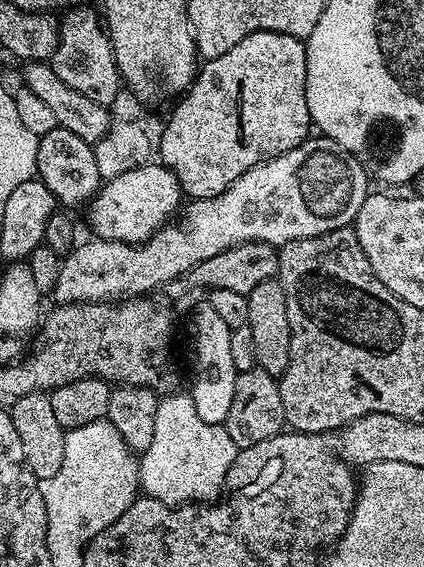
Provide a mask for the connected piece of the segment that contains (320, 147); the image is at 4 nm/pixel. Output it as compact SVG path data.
M312 135L293 150L253 166L253 170L245 170L245 174L241 174L241 178L237 178L237 182L233 182L233 186L229 186L221 194L204 200L191 200L188 208L186 205L182 209L183 225L180 228L164 226L142 244L126 244L124 240L98 238L90 238L84 244L83 241L76 243L62 257L53 296L59 304L89 304L111 302L128 294L147 294L150 288L162 289L172 280L186 277L190 268L205 262L205 258L213 258L213 254L221 254L221 250L230 248L232 244L260 240L266 244L282 246L294 240L320 236L354 225L357 210L361 210L361 202L365 202L369 194L367 172L359 159L356 153L346 152L328 136Z

